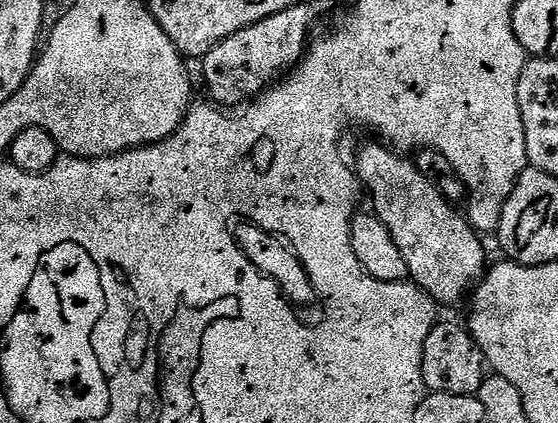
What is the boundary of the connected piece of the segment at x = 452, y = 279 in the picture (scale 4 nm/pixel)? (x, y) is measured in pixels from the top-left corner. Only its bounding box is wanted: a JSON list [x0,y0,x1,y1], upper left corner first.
[356,141,488,306]

